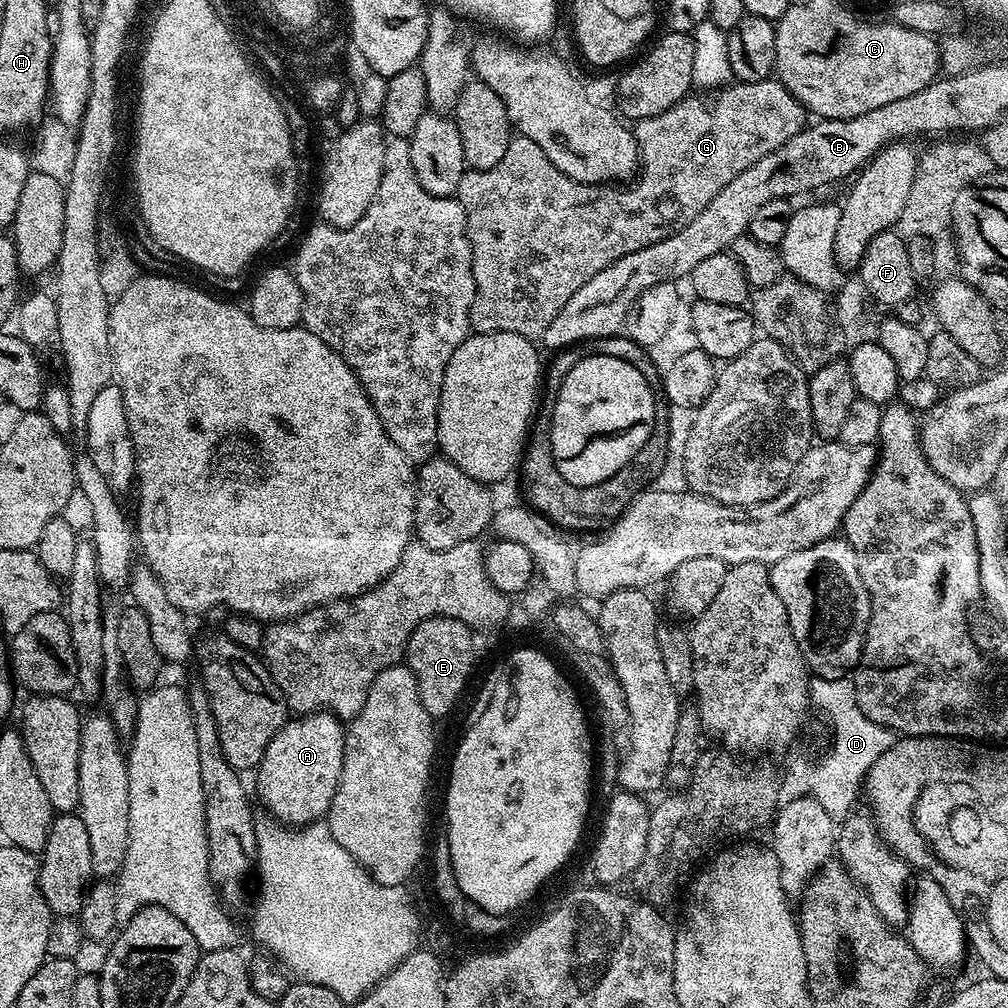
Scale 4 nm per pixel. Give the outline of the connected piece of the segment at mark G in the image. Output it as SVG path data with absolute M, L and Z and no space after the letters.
M775 78L732 82L709 96L712 96L709 100L699 100L696 94L689 94L670 106L670 110L662 110L662 114L635 121L640 166L638 175L628 186L632 188L574 182L574 178L562 174L562 170L542 154L535 142L519 134L513 135L498 166L490 166L490 170L466 170L455 195L464 207L472 247L474 302L468 315L471 331L543 337L546 326L554 322L554 314L558 314L558 310L570 302L574 290L586 286L598 270L606 270L606 266L618 262L618 258L682 230L682 226L706 210L706 202L710 202L726 182L738 178L746 166L754 166L754 162L778 150L778 146L806 127L806 109L786 90L784 83Z

